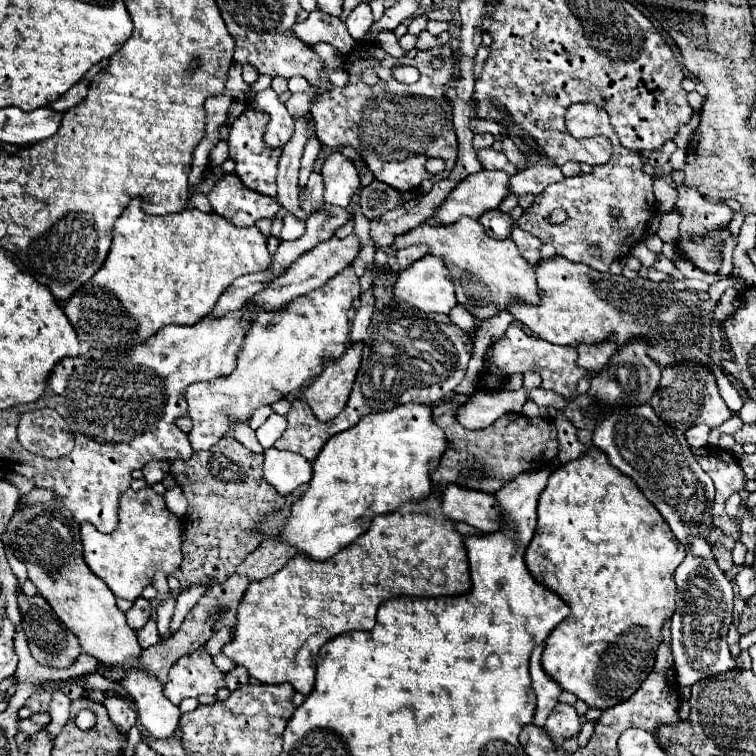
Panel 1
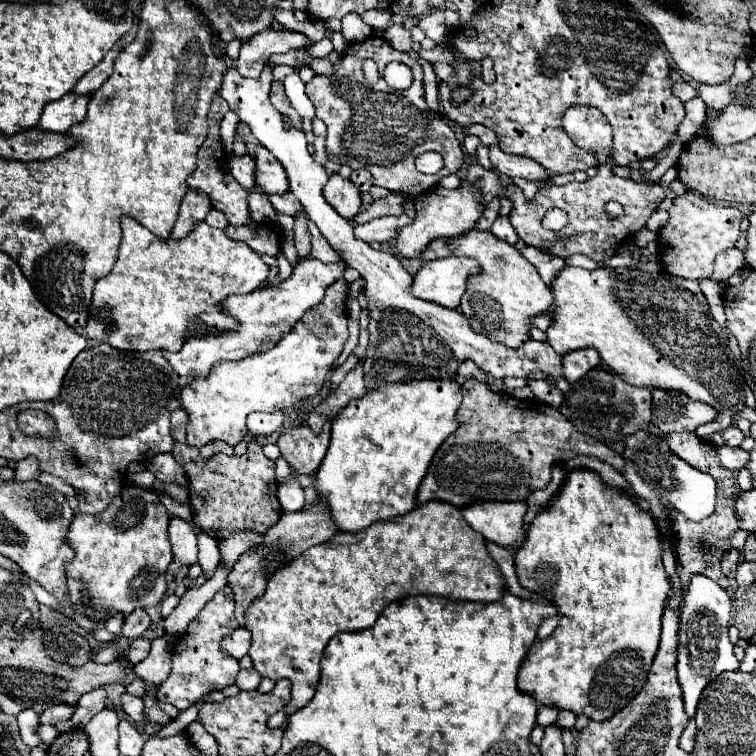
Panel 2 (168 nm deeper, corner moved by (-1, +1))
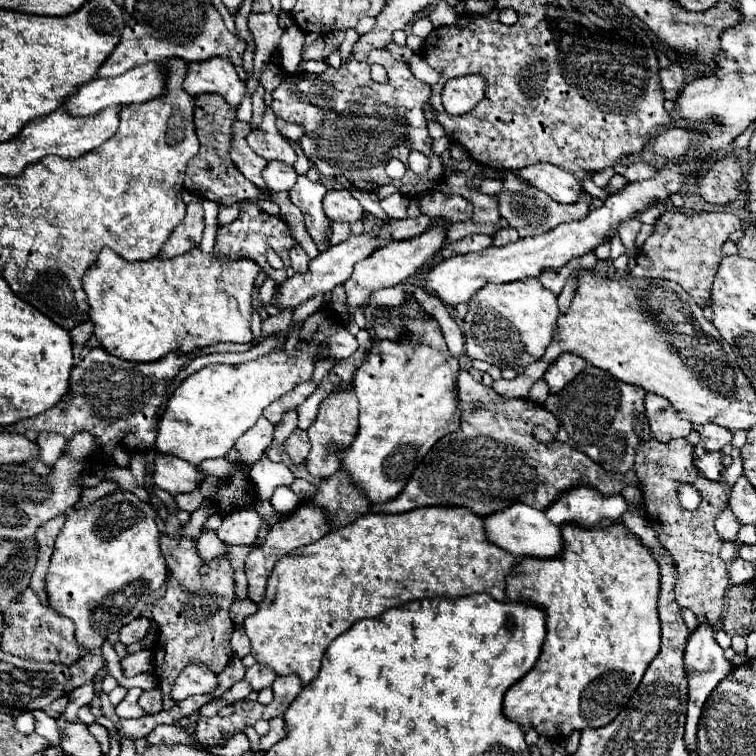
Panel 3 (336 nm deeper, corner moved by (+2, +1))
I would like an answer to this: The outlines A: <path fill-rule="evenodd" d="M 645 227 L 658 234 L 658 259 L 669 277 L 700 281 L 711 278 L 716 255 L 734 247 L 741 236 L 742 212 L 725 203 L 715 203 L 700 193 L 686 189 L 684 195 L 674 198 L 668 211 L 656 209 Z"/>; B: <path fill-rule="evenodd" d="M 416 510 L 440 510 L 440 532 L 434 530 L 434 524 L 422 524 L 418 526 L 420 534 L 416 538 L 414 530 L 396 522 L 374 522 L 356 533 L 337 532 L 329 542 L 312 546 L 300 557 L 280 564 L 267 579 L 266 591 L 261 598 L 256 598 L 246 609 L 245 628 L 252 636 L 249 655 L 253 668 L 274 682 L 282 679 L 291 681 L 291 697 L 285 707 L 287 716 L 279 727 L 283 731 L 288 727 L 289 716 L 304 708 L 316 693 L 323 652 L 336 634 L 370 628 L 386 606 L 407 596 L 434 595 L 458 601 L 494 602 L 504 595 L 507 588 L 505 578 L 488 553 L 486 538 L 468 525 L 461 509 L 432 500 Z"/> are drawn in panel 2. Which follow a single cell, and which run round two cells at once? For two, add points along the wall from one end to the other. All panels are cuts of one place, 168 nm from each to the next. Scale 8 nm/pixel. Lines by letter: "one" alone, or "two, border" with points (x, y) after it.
A: two, border (667, 211), (669, 215), (667, 220), (657, 233)
B: one

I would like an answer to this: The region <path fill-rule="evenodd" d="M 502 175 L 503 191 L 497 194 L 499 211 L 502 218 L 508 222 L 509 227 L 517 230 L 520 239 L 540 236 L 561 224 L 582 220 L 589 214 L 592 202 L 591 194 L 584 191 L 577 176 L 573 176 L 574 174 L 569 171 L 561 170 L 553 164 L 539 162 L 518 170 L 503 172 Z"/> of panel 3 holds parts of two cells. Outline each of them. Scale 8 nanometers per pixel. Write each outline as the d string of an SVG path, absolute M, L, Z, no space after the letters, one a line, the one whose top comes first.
M539 162L514 170L514 174L557 202L573 203L578 200L578 195L584 192L577 176L553 164Z
M506 171L502 175L503 191L497 194L499 211L502 218L508 222L509 227L517 230L520 239L540 236L561 224L582 220L589 214L592 197L586 191L581 192L575 202L562 203L553 200L547 193L533 188L529 183L521 181L514 171Z

